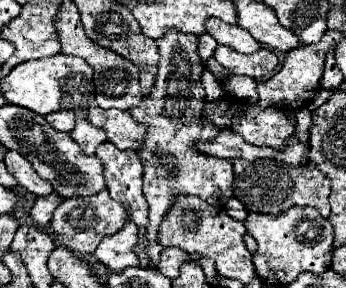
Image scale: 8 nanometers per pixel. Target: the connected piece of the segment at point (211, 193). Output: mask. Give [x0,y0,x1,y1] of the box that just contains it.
[131,30,233,266]

